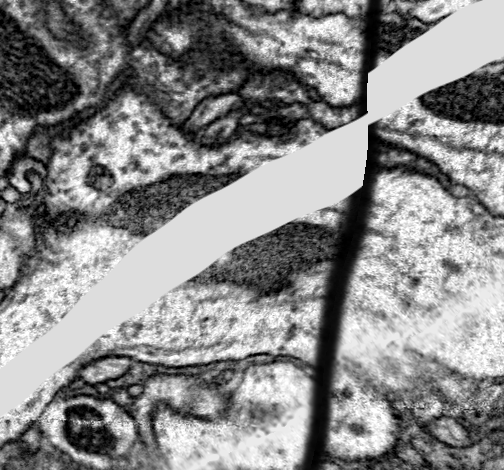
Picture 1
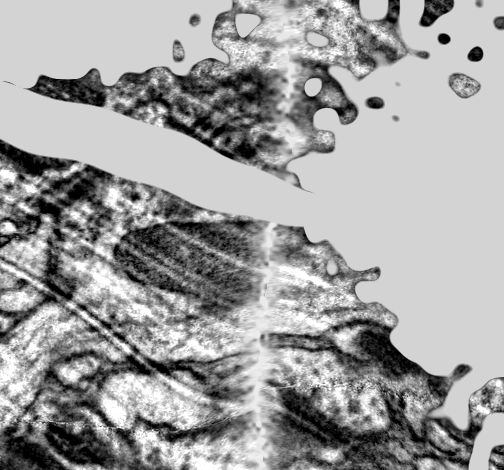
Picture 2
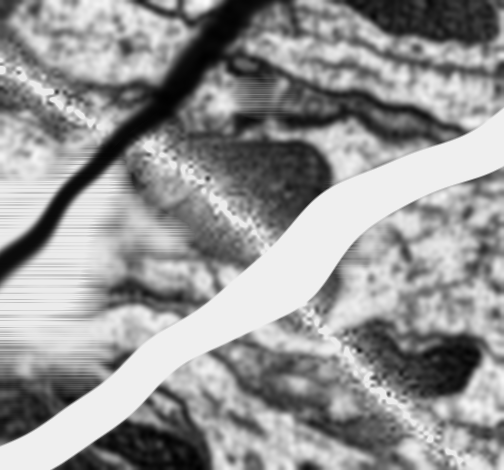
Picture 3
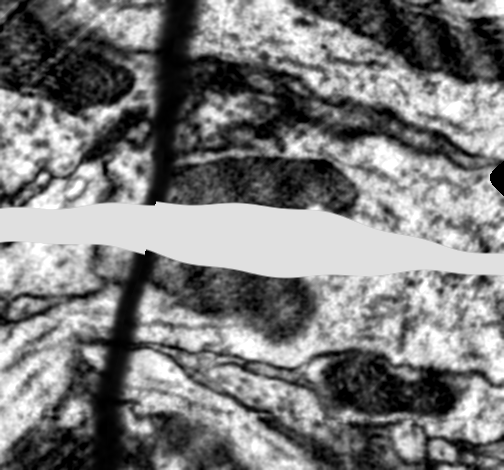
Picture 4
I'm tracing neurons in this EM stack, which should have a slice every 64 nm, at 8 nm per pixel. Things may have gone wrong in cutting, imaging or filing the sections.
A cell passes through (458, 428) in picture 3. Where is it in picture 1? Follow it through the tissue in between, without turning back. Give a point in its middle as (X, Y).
(447, 430)

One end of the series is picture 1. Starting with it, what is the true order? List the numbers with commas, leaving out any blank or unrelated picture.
1, 2, 4, 3

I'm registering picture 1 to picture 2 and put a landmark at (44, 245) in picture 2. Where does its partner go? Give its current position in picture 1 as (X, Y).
(44, 209)

